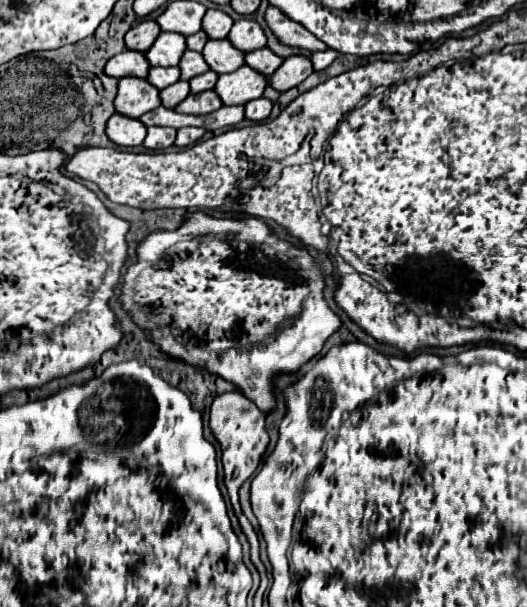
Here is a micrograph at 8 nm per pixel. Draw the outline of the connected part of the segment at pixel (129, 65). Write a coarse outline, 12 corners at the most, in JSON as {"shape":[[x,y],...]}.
{"shape":[[123,51],[105,65],[105,75],[145,79],[143,53]]}

